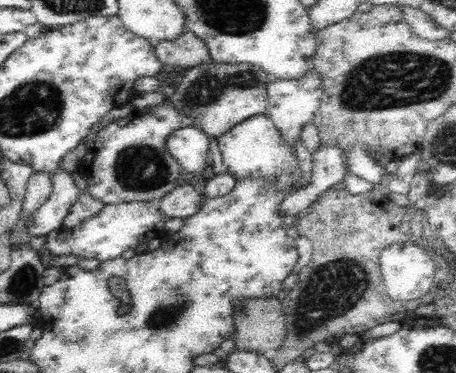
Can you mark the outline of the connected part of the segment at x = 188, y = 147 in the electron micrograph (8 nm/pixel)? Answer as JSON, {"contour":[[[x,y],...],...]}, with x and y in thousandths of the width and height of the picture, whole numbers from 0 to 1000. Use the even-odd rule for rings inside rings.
{"contour":[[[430,338],[395,343],[368,370],[366,397],[373,413],[390,429],[399,458],[443,461],[461,437],[461,375],[454,357],[443,351],[443,343]]]}

